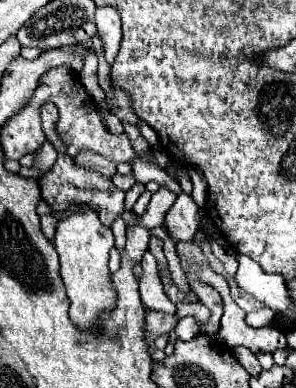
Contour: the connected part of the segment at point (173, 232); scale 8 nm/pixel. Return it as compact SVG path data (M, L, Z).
M182 193L176 197L174 205L166 213L166 231L176 241L192 241L194 235L202 229L206 221L206 213L198 207L190 195Z

